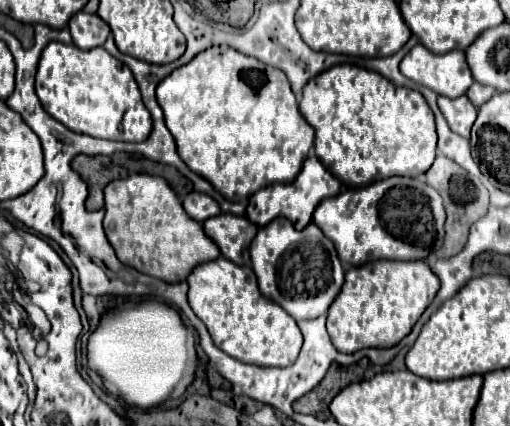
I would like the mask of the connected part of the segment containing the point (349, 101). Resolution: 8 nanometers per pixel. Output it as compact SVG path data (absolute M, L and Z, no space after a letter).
M338 64L320 72L304 86L300 112L316 132L316 156L348 186L366 186L386 176L414 178L434 162L434 114L424 96L394 86L374 70Z

